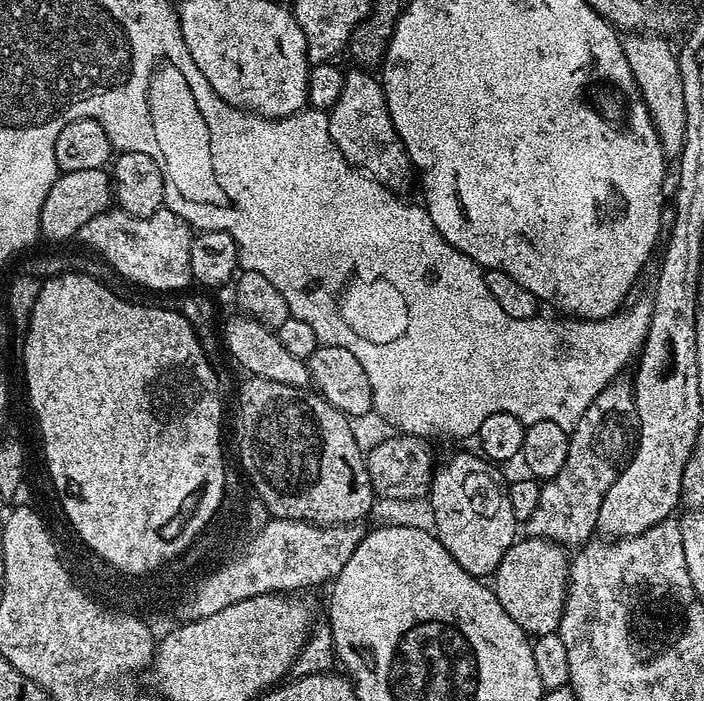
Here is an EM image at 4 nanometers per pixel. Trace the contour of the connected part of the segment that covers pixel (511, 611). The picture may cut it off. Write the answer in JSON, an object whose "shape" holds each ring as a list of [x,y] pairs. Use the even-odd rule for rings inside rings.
{"shape":[[[523,537],[512,544],[503,555],[502,562],[494,573],[494,591],[496,597],[510,618],[522,627],[525,635],[531,637],[545,636],[559,631],[562,614],[565,610],[565,598],[568,595],[568,574],[570,556],[563,545],[558,545],[544,537]]]}

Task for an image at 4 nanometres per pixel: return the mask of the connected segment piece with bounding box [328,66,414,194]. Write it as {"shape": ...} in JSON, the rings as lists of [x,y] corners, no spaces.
{"shape":[[[355,66],[345,71],[342,94],[328,112],[330,138],[334,138],[338,150],[342,150],[353,168],[360,169],[365,176],[371,176],[382,186],[404,194],[408,188],[408,179],[414,176],[412,160],[408,157],[402,138],[398,138],[398,130],[394,130],[394,122],[386,106],[383,83],[372,76],[375,75],[371,71]]]}

